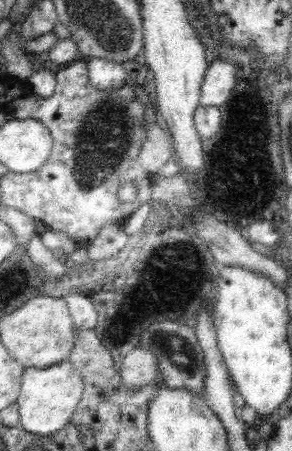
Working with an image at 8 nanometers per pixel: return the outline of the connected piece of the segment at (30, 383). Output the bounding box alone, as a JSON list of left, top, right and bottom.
[17,359,84,435]

